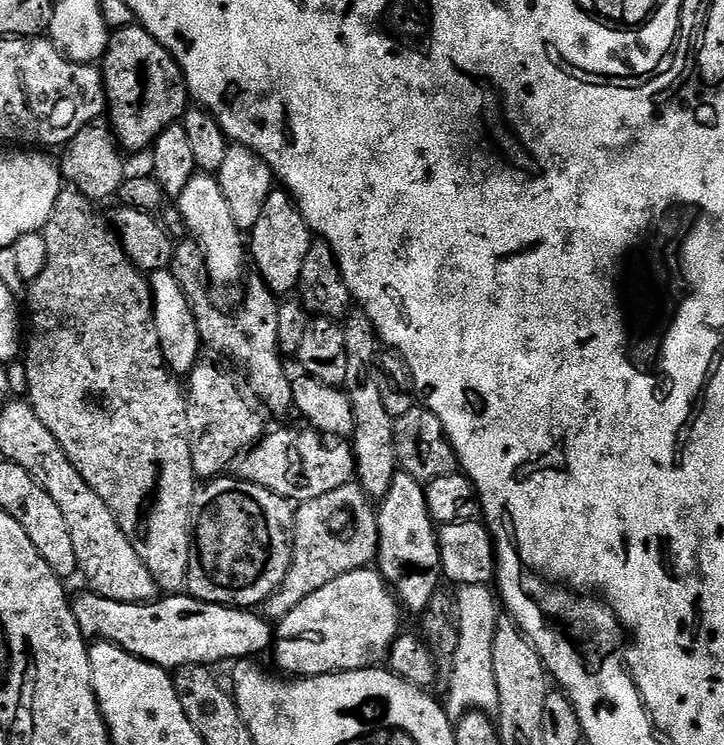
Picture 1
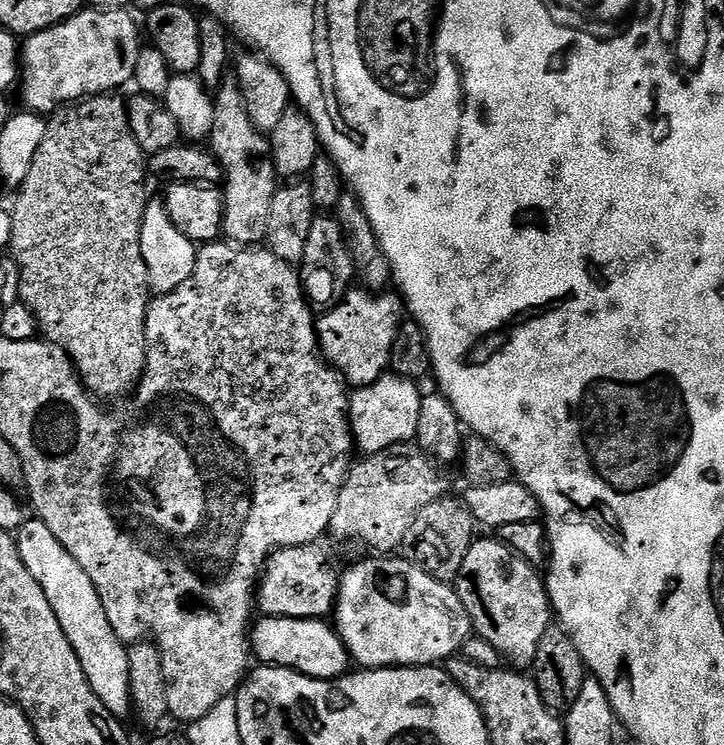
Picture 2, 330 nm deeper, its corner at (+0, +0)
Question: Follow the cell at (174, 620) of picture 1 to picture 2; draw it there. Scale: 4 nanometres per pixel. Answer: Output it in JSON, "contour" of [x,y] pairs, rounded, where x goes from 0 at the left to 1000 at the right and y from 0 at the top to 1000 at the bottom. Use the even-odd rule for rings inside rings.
{"contour":[[[384,827],[355,831],[345,848],[345,870],[360,893],[399,897],[435,913],[468,913],[482,901],[478,867],[463,842],[448,832],[395,832]]]}

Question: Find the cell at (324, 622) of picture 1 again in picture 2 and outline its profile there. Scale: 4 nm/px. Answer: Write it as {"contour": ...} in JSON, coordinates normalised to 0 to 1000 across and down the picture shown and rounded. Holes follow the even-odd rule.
{"contour":[[[519,749],[492,757],[468,774],[470,796],[464,799],[461,842],[472,856],[482,882],[499,898],[568,897],[602,894],[628,882],[653,852],[652,836],[633,803],[628,788],[612,779],[601,779],[581,762],[557,749]]]}

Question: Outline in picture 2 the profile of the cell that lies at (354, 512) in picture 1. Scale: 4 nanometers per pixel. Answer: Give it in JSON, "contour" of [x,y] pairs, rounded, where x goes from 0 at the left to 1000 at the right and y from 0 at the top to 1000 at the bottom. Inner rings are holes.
{"contour":[[[573,593],[539,599],[539,604],[528,604],[515,612],[503,612],[490,621],[481,635],[481,646],[470,660],[470,672],[461,685],[457,718],[470,725],[493,725],[497,730],[510,730],[521,736],[521,742],[541,744],[557,732],[561,717],[566,717],[566,706],[572,706],[572,695],[594,674],[609,670],[619,655],[619,644],[612,639],[595,612]]]}

